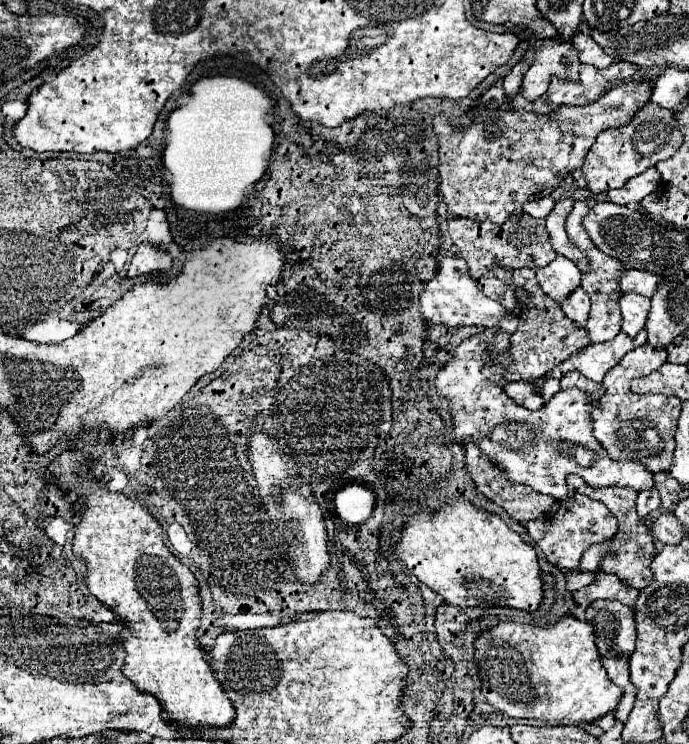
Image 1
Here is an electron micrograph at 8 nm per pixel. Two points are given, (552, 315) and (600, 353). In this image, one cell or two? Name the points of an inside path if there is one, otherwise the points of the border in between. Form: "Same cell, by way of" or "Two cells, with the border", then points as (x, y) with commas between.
Two cells, with the border (549, 375), (549, 372), (555, 366), (568, 360), (573, 354), (578, 354), (587, 349), (592, 343)

